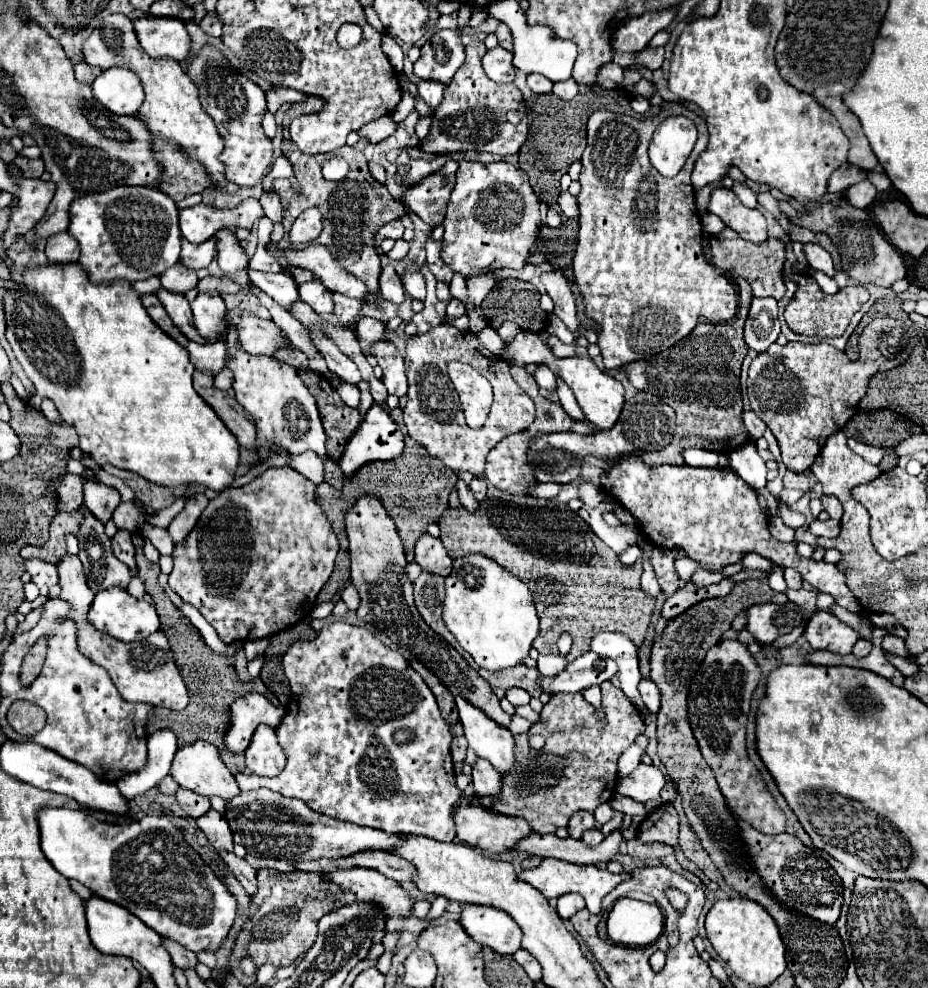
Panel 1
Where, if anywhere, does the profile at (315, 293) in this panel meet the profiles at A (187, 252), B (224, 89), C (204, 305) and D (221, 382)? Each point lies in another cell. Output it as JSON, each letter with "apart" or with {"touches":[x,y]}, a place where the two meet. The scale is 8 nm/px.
{"A":"apart","B":"apart","C":"apart","D":"apart"}

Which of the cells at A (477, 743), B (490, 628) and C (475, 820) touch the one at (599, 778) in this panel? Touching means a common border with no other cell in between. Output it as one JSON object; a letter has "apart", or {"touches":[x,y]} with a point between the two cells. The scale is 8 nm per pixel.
{"A":{"touches":[513,756]},"B":"apart","C":{"touches":[505,814]}}

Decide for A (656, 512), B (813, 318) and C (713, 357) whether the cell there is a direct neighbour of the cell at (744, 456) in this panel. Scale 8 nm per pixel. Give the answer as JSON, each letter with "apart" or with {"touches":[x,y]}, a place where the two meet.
{"A":{"touches":[742,478]},"B":"apart","C":{"touches":[739,446]}}

